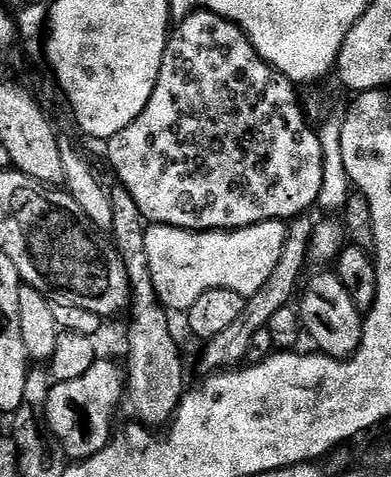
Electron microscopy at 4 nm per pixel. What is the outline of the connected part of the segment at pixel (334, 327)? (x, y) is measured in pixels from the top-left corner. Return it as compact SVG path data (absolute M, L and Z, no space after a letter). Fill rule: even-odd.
M317 271L313 278L306 280L299 297L299 312L304 332L313 336L318 350L327 357L352 357L361 345L365 323L362 310L355 307L347 287L338 279L336 272ZM329 272L329 273L325 273ZM305 293L305 294L304 294ZM301 301L301 305L300 305Z

